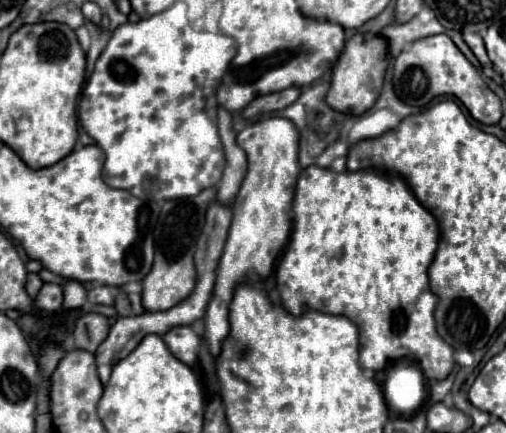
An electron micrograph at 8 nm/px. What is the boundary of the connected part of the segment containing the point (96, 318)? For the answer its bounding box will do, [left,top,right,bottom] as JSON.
[72,313,110,353]

